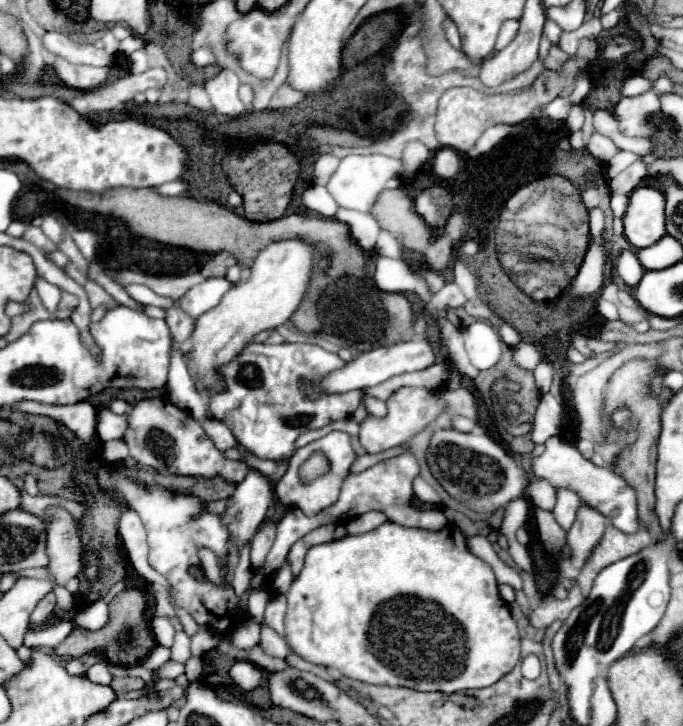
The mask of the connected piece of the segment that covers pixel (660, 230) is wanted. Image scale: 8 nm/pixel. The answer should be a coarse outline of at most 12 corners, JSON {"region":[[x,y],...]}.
{"region":[[651,186],[629,194],[625,238],[647,248],[665,236],[665,198]]}

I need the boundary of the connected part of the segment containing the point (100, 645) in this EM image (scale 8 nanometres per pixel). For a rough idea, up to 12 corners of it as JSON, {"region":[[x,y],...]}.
{"region":[[139,590],[111,602],[101,630],[75,626],[55,654],[99,650],[111,664],[137,664],[155,646]]}

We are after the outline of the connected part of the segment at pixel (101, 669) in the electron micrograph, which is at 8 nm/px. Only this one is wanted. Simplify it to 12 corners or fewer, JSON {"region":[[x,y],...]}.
{"region":[[105,662],[89,666],[85,676],[95,684],[111,684]]}

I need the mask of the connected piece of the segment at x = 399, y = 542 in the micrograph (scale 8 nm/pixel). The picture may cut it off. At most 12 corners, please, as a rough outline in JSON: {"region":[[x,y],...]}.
{"region":[[459,526],[309,548],[285,640],[445,694],[519,662]]}

